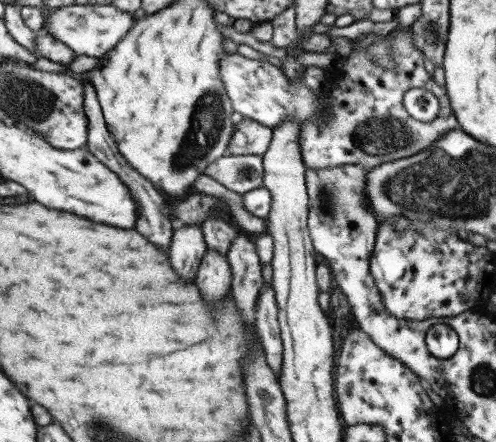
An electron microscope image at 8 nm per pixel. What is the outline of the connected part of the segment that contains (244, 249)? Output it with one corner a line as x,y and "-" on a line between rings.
236,236
225,254
232,275
232,289
236,303
248,327
254,329
256,300
264,284
262,265
252,236

